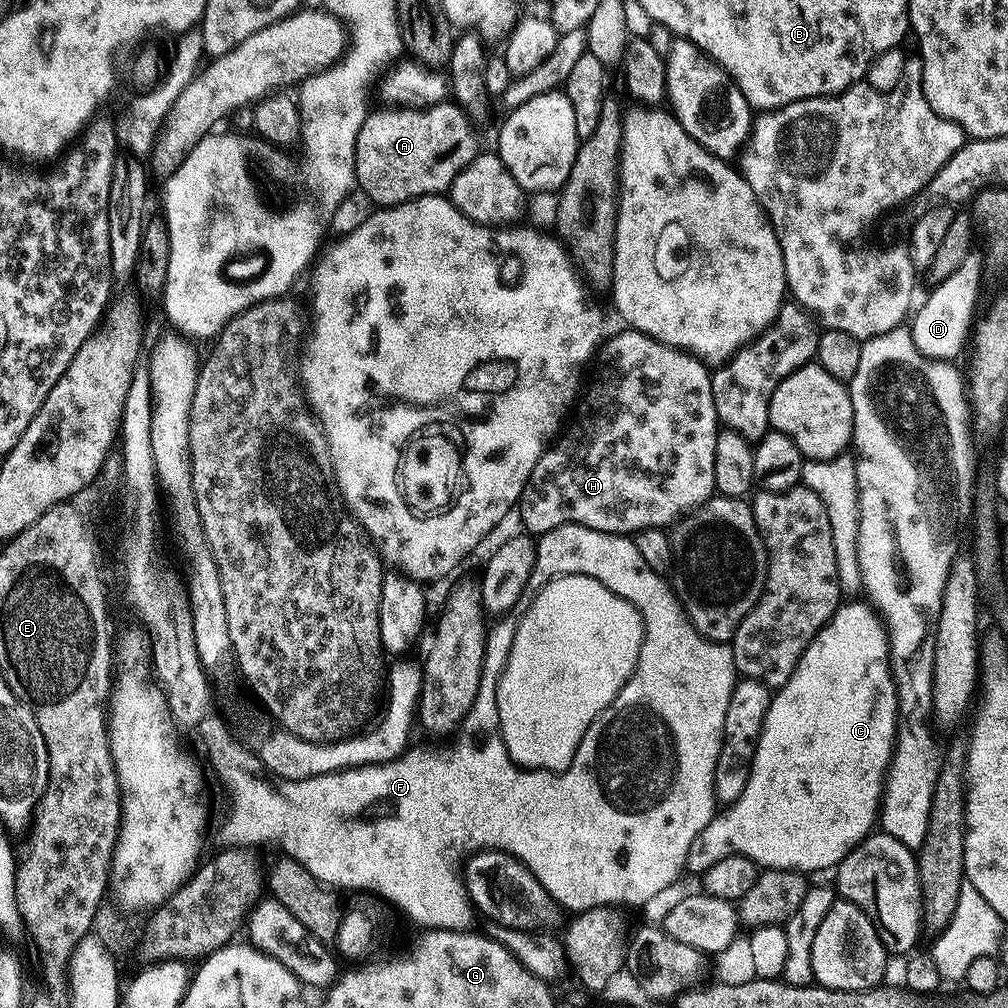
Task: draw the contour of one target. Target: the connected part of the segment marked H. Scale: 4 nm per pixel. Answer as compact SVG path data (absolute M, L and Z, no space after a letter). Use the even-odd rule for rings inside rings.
M623 331L617 336L610 337L608 341L605 339L595 353L594 363L591 365L591 368L593 367L592 381L589 384L587 381L582 392L582 399L579 401L584 405L584 420L580 420L580 424L574 424L576 428L573 428L569 423L563 435L549 447L547 452L542 454L542 458L538 458L532 476L524 487L524 493L520 495L518 513L520 512L521 522L529 528L525 528L529 533L543 534L560 528L563 524L580 524L583 528L606 532L610 536L628 536L629 534L644 532L648 528L667 529L668 524L674 523L675 520L677 522L683 521L685 517L695 512L701 504L712 499L716 492L714 446L716 445L718 431L718 401L712 393L714 377L708 373L711 372L709 365L686 352L681 352L679 349L659 344L657 340L652 340L641 332Z

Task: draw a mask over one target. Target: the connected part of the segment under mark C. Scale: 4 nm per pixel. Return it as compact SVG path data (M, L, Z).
M860 602L841 603L836 613L828 619L828 623L824 625L823 630L805 648L802 658L796 664L794 674L790 674L788 681L775 689L770 706L766 710L766 722L763 730L760 731L746 788L742 790L737 800L731 801L725 807L728 808L725 812L717 811L709 824L704 825L701 832L697 832L691 837L686 857L687 867L689 864L692 868L703 870L714 866L714 862L718 862L727 856L745 856L764 870L795 870L805 874L813 874L812 872L820 872L823 868L835 869L840 859L873 831L882 799L888 762L892 758L896 742L898 709L896 706L896 684L892 680L890 667L888 635L873 609L867 603L864 603L865 605L856 603Z

